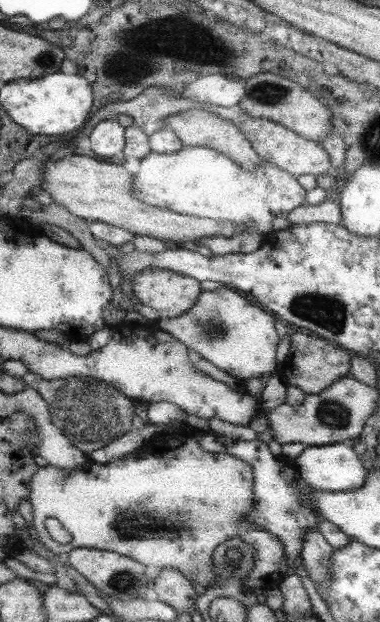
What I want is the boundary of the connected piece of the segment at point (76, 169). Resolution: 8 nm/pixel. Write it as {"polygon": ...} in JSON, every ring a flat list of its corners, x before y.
{"polygon":[[87,155,65,156,61,160,45,162,43,182,39,189,47,191,55,204,67,207,71,214,83,217,90,223,105,223,116,227,127,229,132,235,151,236,157,240,171,240,172,244,184,244,186,242,197,242,200,238,211,238,213,236,233,237,244,230,241,227,229,226,229,222,221,220,206,219,191,215,182,215,171,210,157,208,144,204,134,196,133,174,129,173,123,165,100,161]]}

